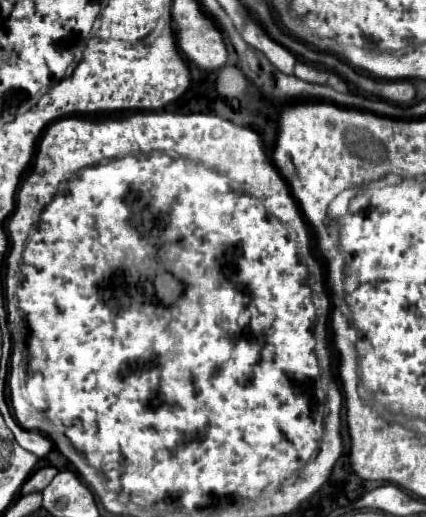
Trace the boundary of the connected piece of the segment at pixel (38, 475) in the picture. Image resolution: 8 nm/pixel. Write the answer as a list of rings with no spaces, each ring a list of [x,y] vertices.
[[[41,467],[41,469],[35,471],[35,473],[27,479],[27,483],[21,487],[21,495],[35,493],[35,491],[43,491],[57,473],[59,473],[59,471],[57,471],[55,467]]]

